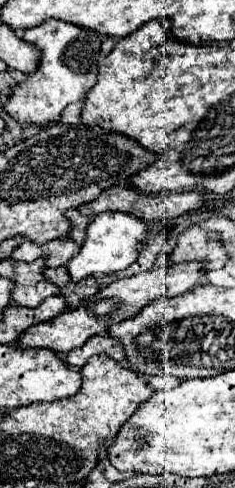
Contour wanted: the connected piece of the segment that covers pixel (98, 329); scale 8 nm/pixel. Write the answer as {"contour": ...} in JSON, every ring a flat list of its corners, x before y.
{"contour":[[186,262,186,264,172,264,166,268,152,268,152,270,136,274,132,278,116,280,110,286,98,290,94,296,86,298,76,310,62,312,62,314,54,316,54,320,50,320,50,322,34,324,32,328,28,328,22,334,22,338,16,342,16,346,18,348,48,348,48,350,66,354,66,352,82,346,88,338,92,338,96,334,104,334,110,324,136,316,148,302,152,302,160,296,174,298,176,294,184,294,186,290,200,286,198,278,202,274,204,274,204,270,202,270,200,262]]}

